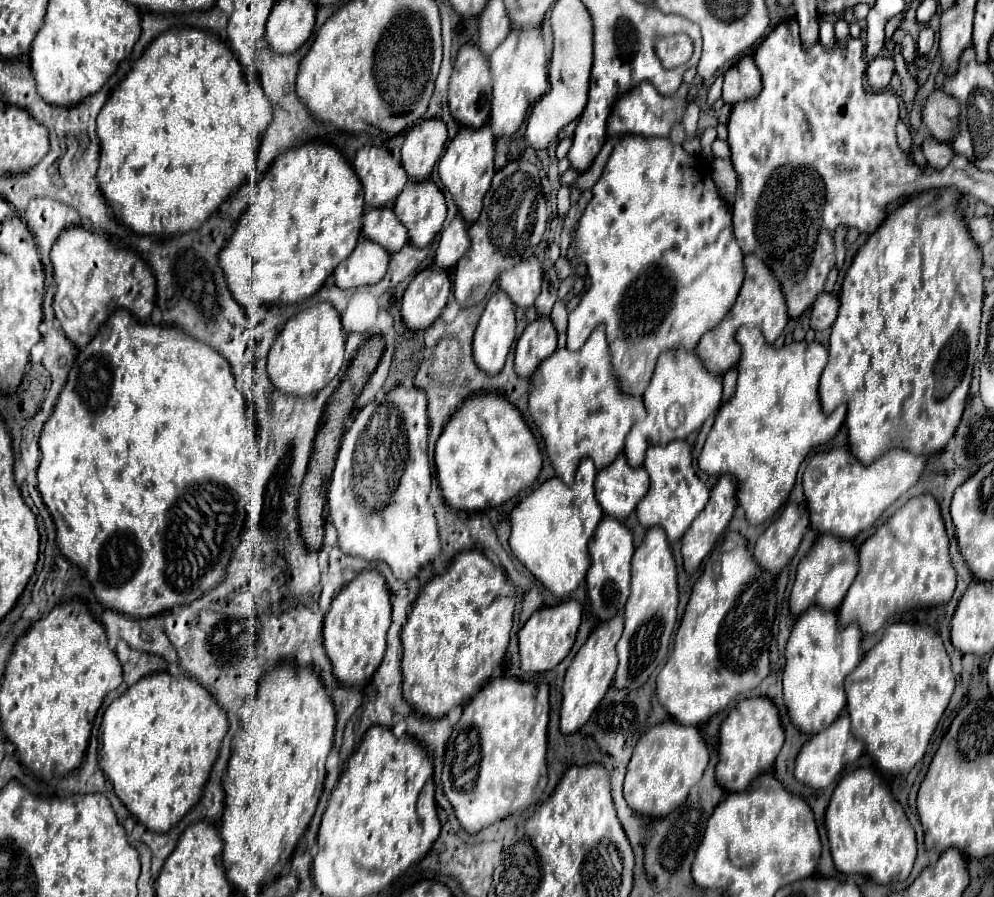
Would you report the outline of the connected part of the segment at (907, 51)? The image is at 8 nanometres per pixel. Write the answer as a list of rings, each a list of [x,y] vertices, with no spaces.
[[[906,35],[902,41],[902,57],[906,59],[908,65],[914,65],[916,61],[916,41],[910,35]]]

